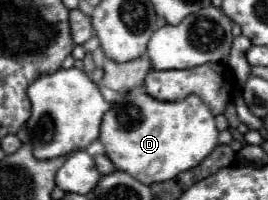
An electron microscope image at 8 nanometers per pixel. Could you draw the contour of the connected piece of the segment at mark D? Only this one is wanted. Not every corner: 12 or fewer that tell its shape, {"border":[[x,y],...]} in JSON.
{"border":[[129,92],[101,122],[107,158],[145,184],[219,144],[195,94]]}

